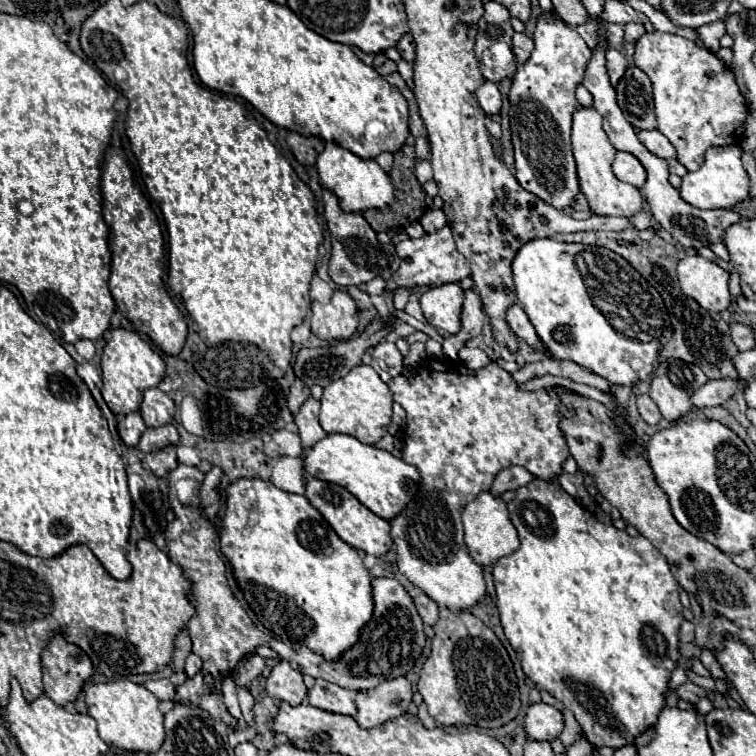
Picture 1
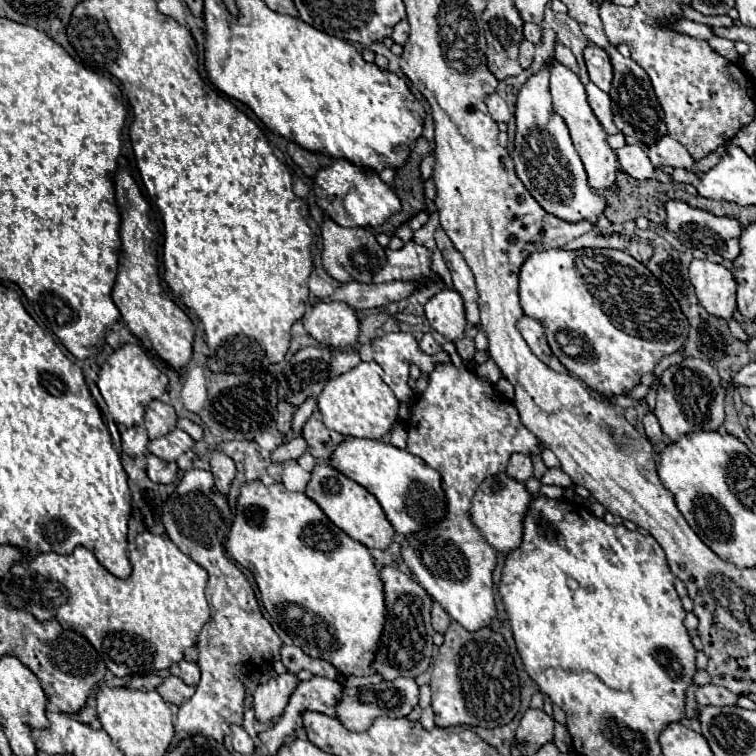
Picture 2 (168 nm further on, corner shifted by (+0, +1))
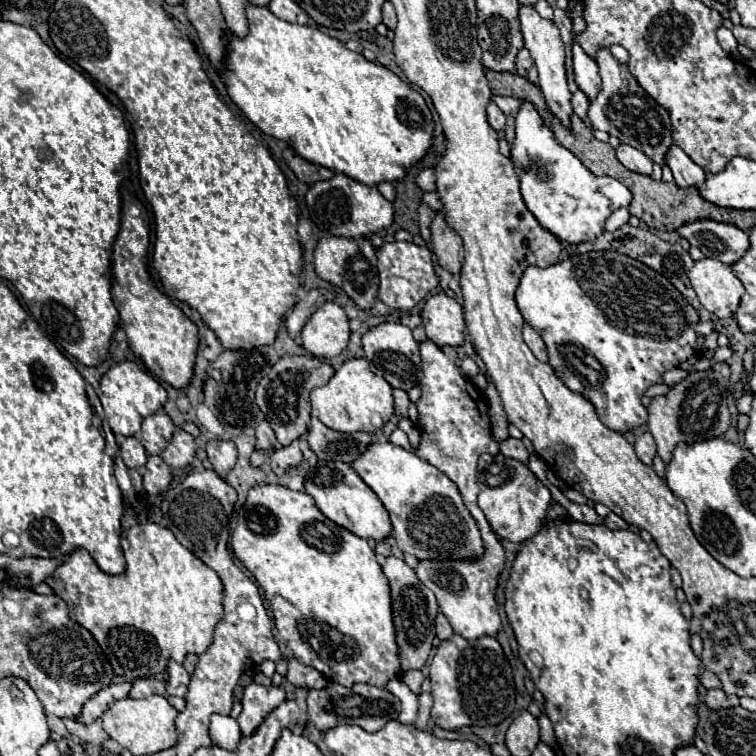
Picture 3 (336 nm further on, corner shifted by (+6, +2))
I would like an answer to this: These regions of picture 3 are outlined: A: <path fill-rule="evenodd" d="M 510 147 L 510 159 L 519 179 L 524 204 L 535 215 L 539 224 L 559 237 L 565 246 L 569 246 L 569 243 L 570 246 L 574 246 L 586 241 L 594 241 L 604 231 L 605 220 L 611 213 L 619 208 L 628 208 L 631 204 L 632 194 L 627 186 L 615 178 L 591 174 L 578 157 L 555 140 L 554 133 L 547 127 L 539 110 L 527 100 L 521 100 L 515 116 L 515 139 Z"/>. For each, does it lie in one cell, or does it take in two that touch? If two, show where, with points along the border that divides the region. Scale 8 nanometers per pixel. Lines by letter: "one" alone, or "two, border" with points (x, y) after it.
A: one

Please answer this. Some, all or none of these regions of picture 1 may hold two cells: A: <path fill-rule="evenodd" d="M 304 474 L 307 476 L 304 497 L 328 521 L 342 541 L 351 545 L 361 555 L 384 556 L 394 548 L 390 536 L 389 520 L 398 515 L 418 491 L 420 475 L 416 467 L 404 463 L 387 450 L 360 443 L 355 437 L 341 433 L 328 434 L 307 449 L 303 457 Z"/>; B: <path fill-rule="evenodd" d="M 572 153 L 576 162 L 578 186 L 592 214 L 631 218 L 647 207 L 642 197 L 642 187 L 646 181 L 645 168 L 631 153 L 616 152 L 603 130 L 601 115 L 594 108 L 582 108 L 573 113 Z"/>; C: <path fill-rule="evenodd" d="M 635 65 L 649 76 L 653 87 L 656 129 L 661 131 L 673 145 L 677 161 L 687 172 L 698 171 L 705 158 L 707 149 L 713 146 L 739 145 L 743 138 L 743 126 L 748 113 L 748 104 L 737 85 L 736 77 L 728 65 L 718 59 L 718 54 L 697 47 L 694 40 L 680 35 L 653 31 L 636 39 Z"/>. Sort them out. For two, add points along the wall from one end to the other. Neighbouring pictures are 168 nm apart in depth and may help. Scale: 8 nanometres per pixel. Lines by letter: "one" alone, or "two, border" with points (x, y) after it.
A: two, border (307, 477), (315, 476), (344, 486), (372, 512), (388, 520)
B: two, border (616, 152), (611, 164), (612, 172), (623, 182), (628, 182), (641, 190)
C: one

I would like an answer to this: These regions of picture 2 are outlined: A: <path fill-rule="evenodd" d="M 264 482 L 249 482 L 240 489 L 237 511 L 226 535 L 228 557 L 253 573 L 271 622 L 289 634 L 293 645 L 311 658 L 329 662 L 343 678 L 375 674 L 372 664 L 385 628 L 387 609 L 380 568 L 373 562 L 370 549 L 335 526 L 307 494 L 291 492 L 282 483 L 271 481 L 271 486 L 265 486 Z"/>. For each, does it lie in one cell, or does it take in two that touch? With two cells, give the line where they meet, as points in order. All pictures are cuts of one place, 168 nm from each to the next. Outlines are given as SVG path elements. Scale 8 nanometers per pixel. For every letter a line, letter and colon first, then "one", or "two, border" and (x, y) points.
A: one

